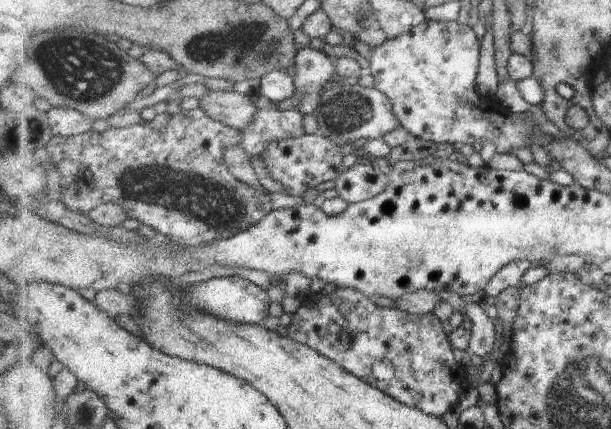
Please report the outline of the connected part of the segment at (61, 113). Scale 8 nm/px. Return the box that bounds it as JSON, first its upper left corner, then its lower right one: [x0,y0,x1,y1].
[46,107,93,137]

